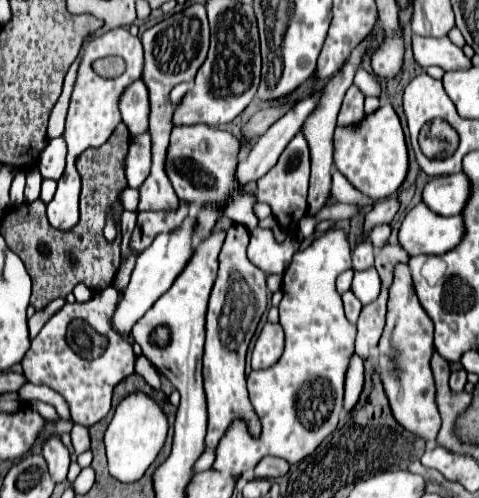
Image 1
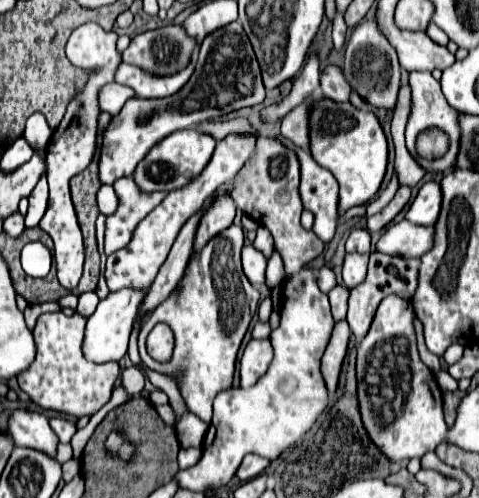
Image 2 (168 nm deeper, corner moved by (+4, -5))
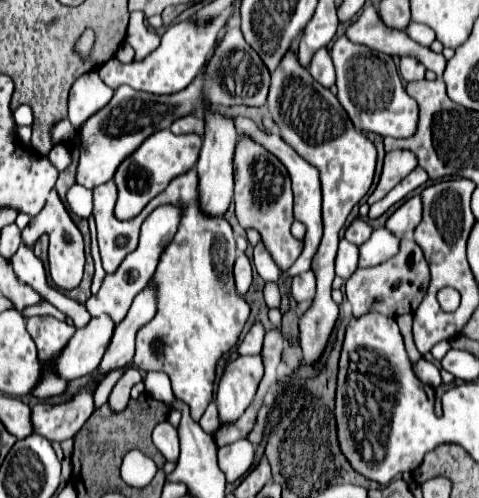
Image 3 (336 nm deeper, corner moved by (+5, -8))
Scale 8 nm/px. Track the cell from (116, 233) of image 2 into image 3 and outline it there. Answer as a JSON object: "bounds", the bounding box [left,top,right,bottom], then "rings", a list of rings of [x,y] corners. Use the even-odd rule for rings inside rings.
{"bounds":[93,168,249,422],"rings":[[[193,168],[177,178],[155,196],[141,214],[131,220],[117,220],[114,214],[117,200],[115,182],[109,180],[93,190],[93,218],[97,222],[99,248],[103,258],[103,268],[107,274],[113,274],[123,258],[137,248],[139,242],[139,224],[163,204],[181,208],[181,224],[177,234],[161,254],[155,276],[149,286],[157,288],[157,316],[141,330],[137,330],[137,352],[133,364],[143,370],[159,370],[171,378],[173,394],[185,402],[191,410],[191,418],[199,422],[207,404],[213,400],[213,382],[215,382],[215,364],[221,354],[229,352],[243,330],[245,320],[249,318],[249,304],[237,296],[233,286],[233,262],[235,262],[235,238],[231,224],[221,216],[205,216],[197,204],[197,172]],[[125,234],[129,242],[125,246],[115,246],[115,236]],[[161,342],[161,350],[155,350],[153,344]]]}

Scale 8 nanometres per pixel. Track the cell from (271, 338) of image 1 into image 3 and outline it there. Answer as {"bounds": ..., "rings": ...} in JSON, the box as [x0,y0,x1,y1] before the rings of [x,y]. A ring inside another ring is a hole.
{"bounds":[215,356,263,426],"rings":[[[237,356],[221,374],[215,402],[221,426],[233,424],[253,402],[257,386],[263,378],[261,356]]]}

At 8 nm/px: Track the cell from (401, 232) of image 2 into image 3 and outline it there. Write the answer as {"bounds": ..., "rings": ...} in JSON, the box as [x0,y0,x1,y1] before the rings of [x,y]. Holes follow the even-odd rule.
{"bounds":[359,228,399,268],"rings":[[[377,228],[373,236],[359,246],[359,268],[377,266],[397,254],[399,238],[387,228]]]}

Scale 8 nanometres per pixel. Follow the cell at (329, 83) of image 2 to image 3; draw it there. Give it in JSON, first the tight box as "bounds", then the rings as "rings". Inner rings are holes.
{"bounds":[309,48,335,88],"rings":[[[327,48],[317,50],[317,56],[313,56],[313,60],[309,64],[309,72],[325,88],[335,84],[335,68],[333,68],[333,60],[331,60],[331,54]]]}

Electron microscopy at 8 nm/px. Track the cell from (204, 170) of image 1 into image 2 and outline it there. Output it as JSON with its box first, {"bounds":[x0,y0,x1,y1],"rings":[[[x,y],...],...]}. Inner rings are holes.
{"bounds":[134,129,216,193],"rings":[[[184,129],[180,133],[172,133],[166,139],[162,139],[144,161],[140,161],[134,181],[140,185],[142,191],[164,191],[170,193],[174,189],[186,187],[194,177],[202,173],[202,169],[208,165],[212,153],[214,153],[216,141],[208,133],[196,131],[196,129]]]}

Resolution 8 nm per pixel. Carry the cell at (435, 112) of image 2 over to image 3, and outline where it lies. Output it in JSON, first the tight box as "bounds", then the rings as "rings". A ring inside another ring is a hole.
{"bounds":[399,56,425,82],"rings":[[[401,56],[399,72],[401,72],[405,82],[413,82],[413,80],[425,78],[425,66],[417,58],[413,58],[413,56]]]}

